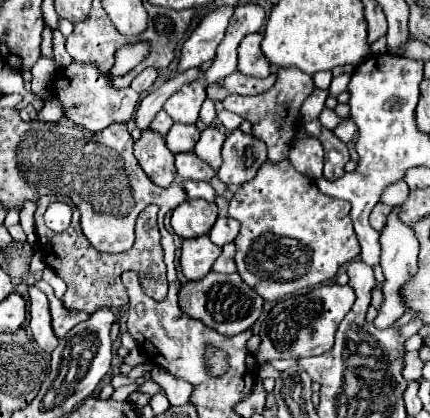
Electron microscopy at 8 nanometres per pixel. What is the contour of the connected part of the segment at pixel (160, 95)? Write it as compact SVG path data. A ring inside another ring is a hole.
M194 67L194 69L188 69L186 73L180 73L176 75L174 79L168 79L160 89L156 89L154 93L148 93L140 103L138 103L138 109L136 109L136 127L138 129L148 129L148 125L152 123L152 117L162 109L162 105L166 103L166 99L176 93L182 85L188 85L192 81L196 81L200 75L200 71Z

